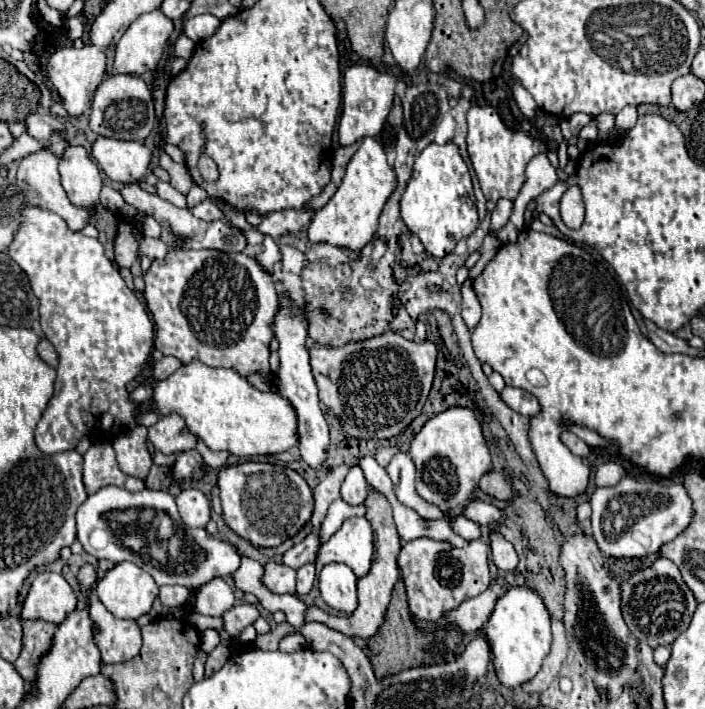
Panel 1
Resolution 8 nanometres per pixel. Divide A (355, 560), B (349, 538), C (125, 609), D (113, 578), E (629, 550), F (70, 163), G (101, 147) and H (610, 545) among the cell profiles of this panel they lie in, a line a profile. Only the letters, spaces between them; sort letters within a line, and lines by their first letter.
A B
C D
E H
F
G

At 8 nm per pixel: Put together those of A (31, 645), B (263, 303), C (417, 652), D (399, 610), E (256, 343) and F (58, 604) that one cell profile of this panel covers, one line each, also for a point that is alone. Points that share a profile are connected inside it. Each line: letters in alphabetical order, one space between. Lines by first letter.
A
B E
C D
F

